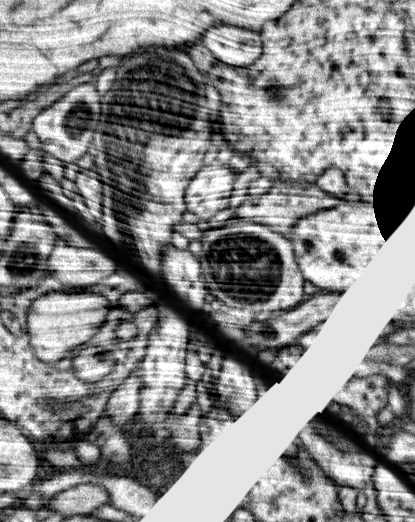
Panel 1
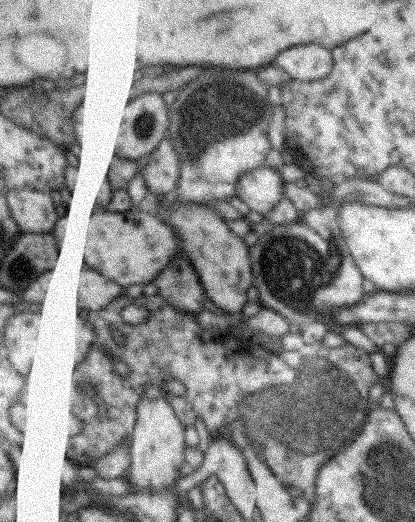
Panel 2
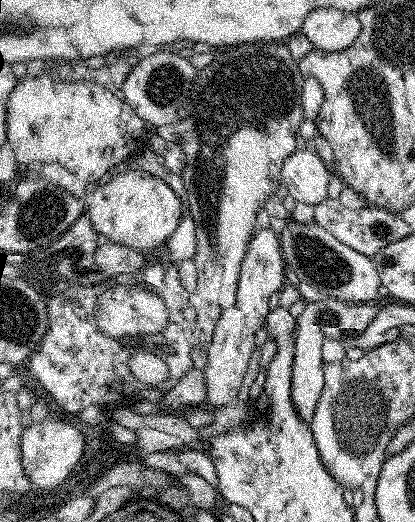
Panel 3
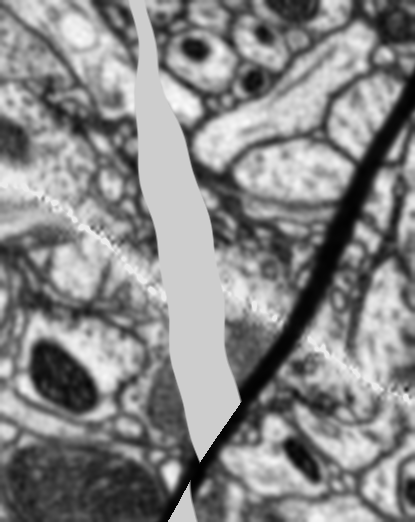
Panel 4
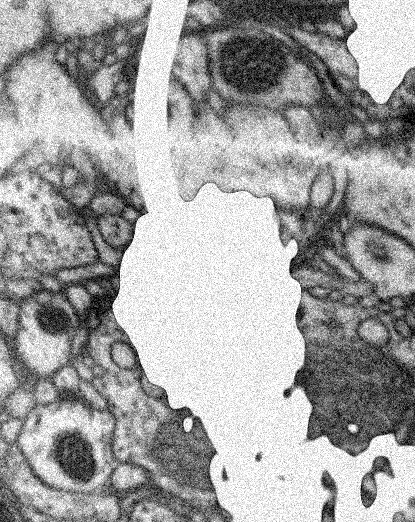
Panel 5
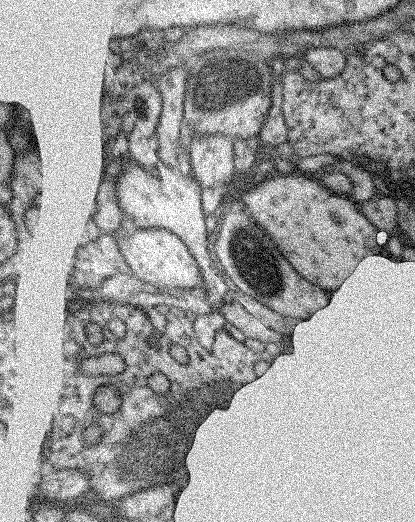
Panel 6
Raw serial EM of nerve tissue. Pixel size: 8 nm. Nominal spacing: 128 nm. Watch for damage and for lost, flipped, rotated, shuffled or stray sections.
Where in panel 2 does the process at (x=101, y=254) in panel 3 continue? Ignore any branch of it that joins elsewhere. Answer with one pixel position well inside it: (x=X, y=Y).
(x=89, y=290)

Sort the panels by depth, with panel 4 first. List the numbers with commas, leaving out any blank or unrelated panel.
4, 5, 6, 2, 1, 3

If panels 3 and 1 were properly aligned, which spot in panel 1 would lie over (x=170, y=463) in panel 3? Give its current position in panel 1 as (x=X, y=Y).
(x=114, y=475)

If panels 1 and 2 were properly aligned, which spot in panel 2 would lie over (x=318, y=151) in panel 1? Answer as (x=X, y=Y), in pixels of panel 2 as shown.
(x=383, y=155)

